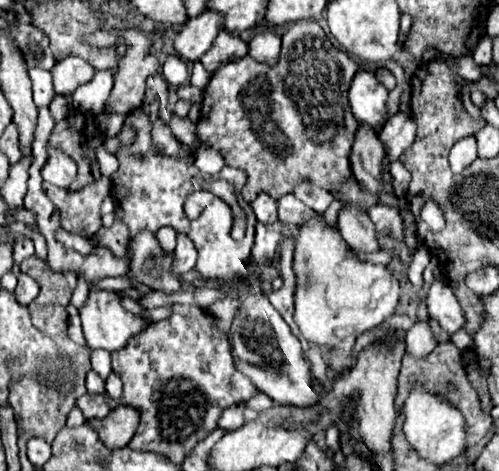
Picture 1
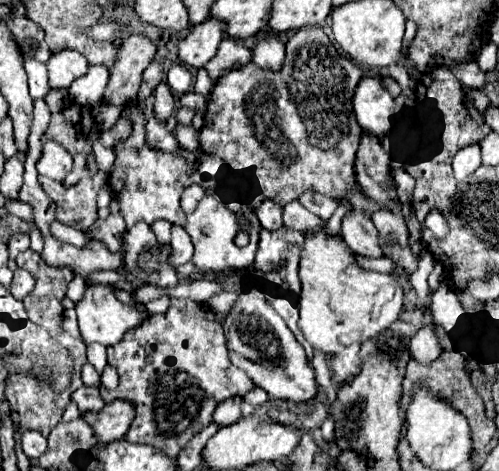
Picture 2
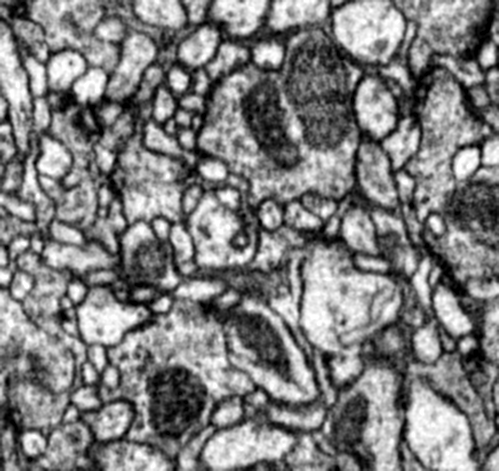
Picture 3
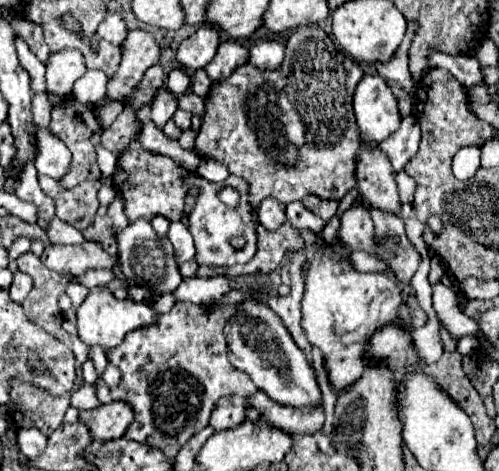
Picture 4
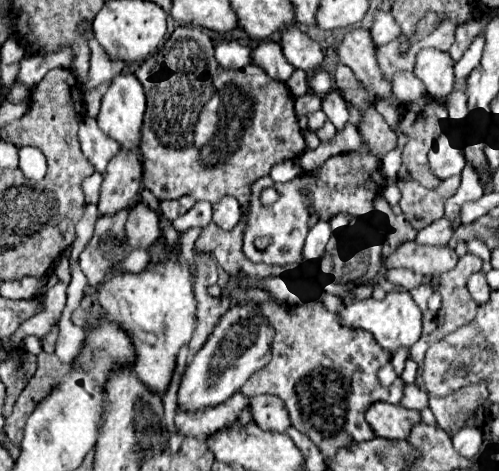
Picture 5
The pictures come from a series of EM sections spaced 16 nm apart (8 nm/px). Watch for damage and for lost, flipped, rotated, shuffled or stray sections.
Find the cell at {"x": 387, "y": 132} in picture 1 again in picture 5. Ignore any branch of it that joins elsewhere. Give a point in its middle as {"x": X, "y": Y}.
{"x": 99, "y": 148}

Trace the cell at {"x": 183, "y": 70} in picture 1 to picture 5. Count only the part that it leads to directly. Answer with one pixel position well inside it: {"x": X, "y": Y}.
{"x": 320, "y": 84}

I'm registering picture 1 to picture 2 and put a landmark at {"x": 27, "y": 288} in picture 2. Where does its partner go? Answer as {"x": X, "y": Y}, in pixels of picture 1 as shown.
{"x": 31, "y": 295}

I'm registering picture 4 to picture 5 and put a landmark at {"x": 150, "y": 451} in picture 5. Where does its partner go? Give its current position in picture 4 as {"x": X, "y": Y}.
{"x": 348, "y": 451}

